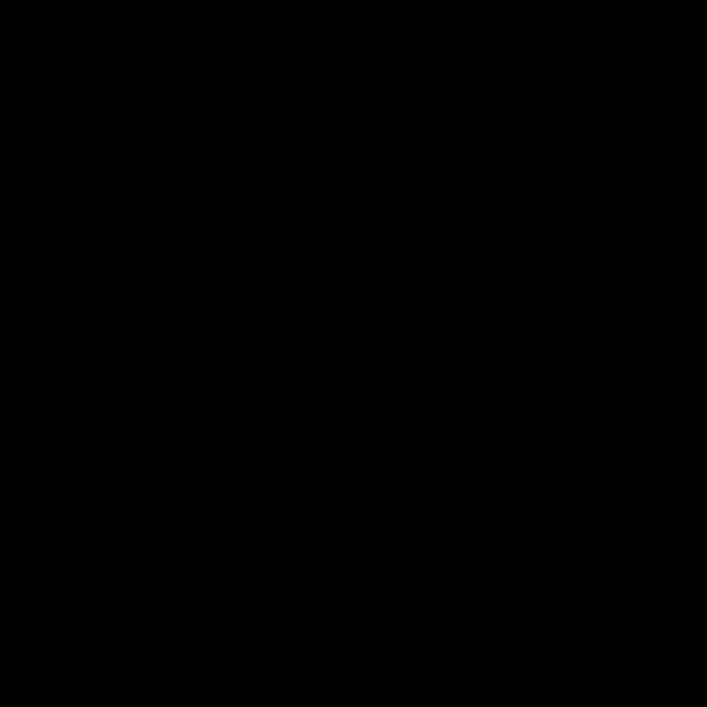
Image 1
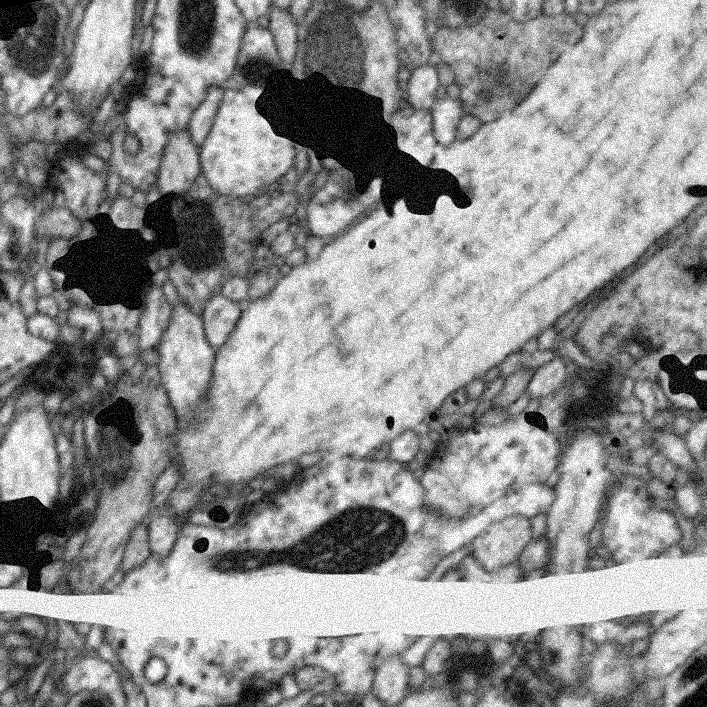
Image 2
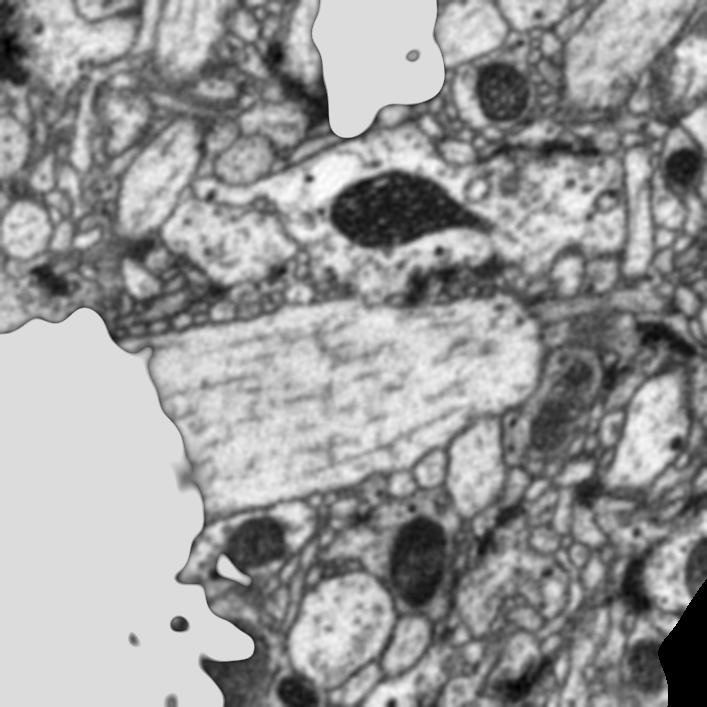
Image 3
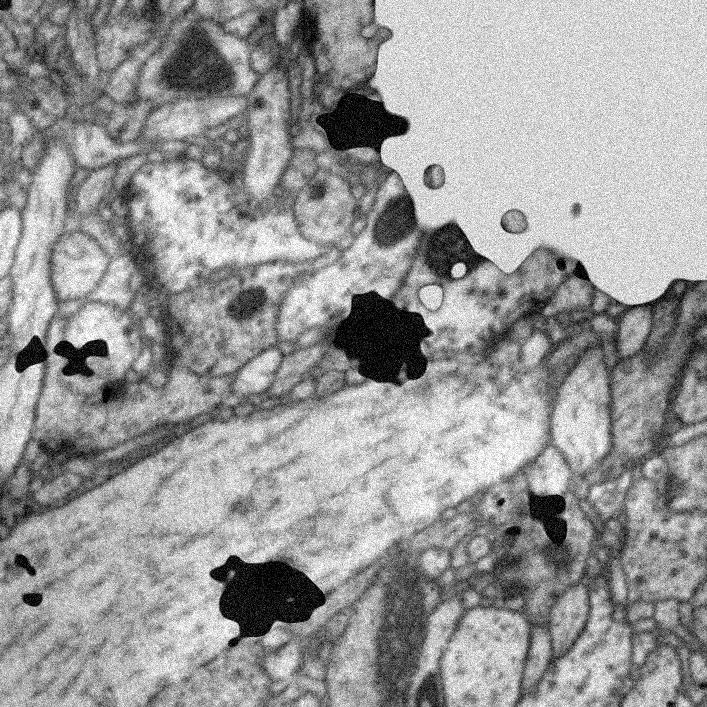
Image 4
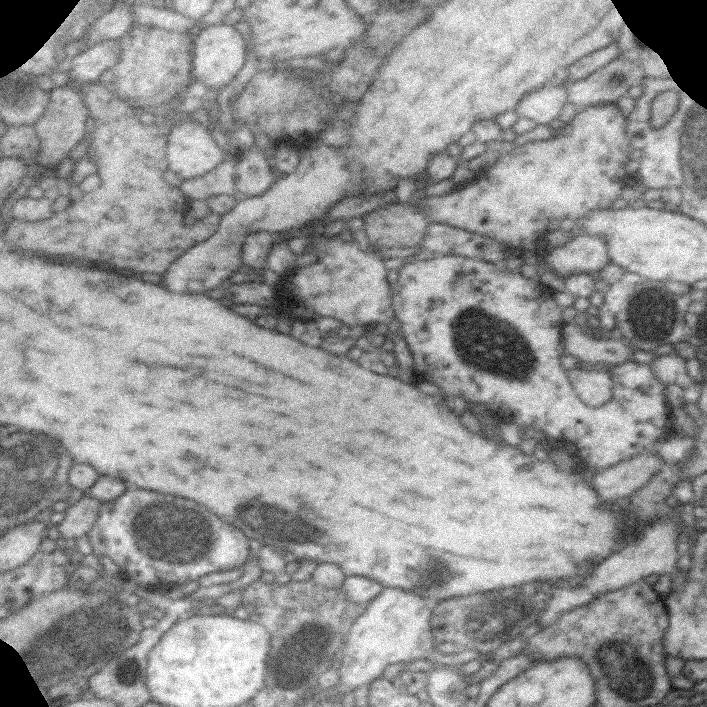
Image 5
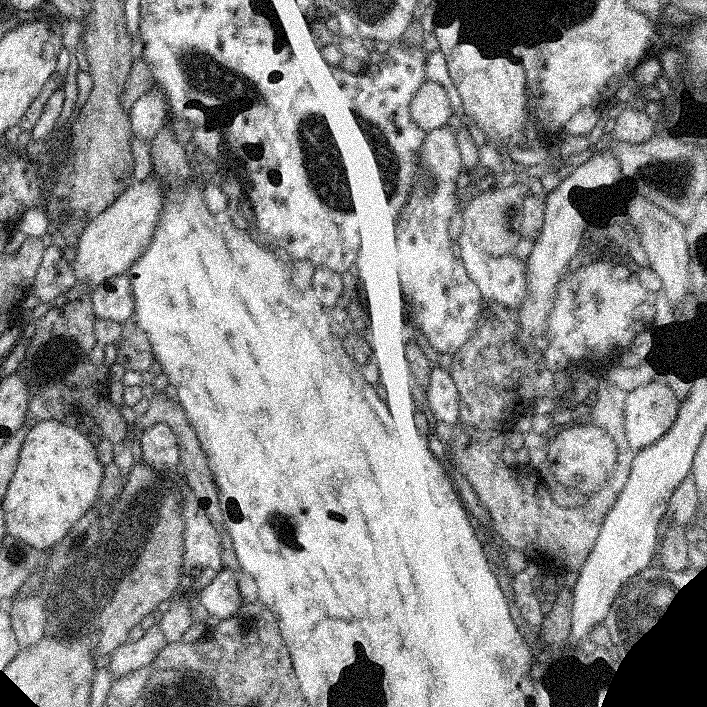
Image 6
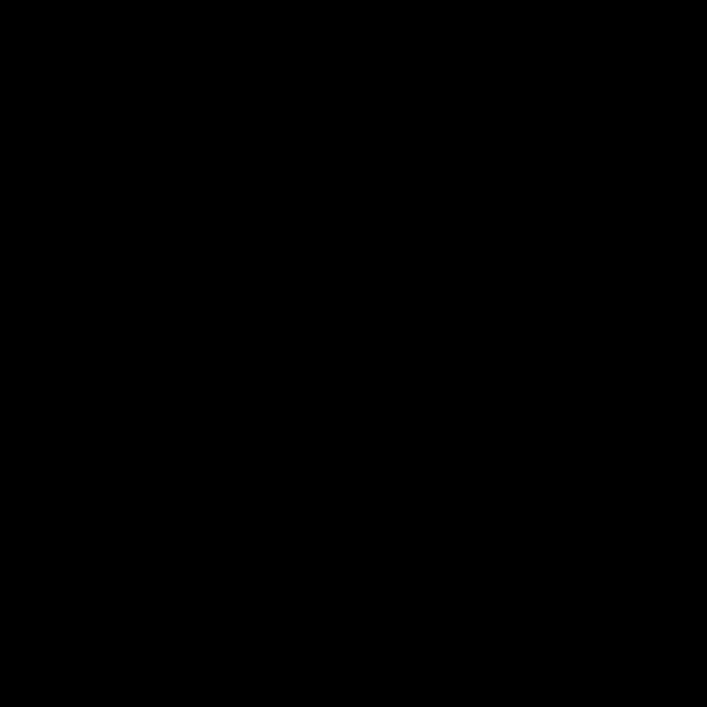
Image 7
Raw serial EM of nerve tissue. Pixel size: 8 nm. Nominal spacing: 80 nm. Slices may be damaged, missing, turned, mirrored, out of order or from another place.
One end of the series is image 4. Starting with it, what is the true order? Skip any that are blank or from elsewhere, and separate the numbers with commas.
4, 6, 2, 3, 5

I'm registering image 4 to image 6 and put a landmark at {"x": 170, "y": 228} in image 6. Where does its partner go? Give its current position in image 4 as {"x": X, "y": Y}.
{"x": 552, "y": 392}

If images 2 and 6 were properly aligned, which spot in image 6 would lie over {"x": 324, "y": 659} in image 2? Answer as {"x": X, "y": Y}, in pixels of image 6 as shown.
{"x": 361, "y": 89}

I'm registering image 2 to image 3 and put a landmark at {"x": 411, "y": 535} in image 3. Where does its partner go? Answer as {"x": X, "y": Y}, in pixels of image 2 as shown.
{"x": 213, "y": 247}

